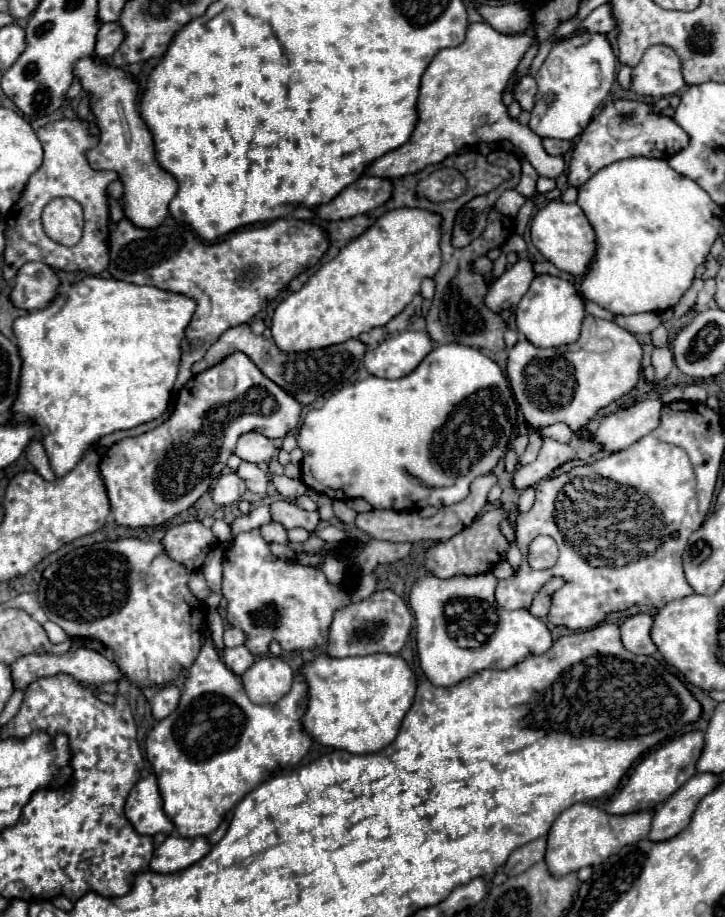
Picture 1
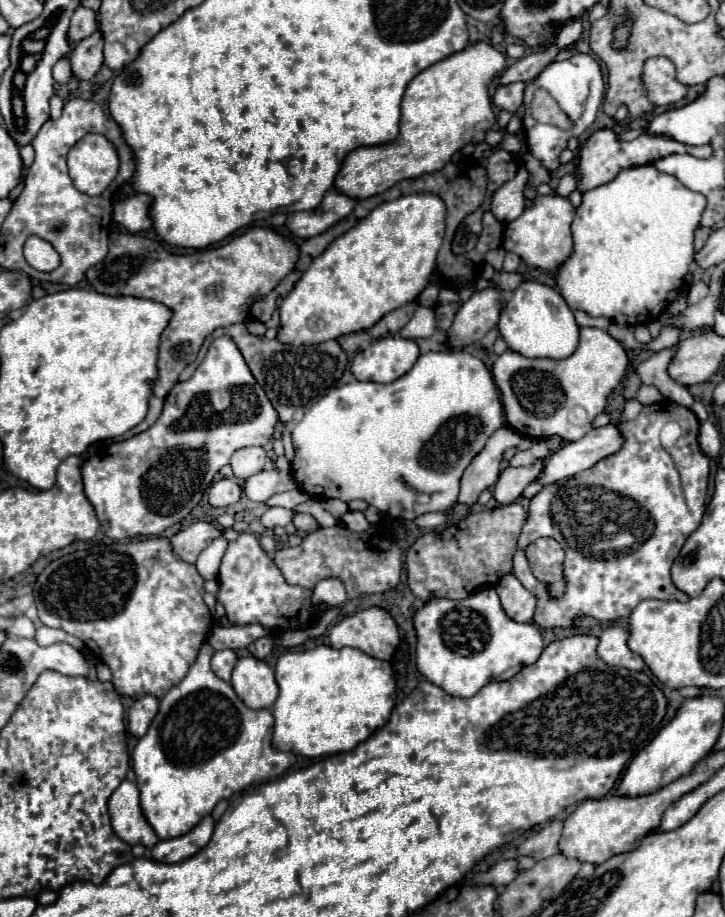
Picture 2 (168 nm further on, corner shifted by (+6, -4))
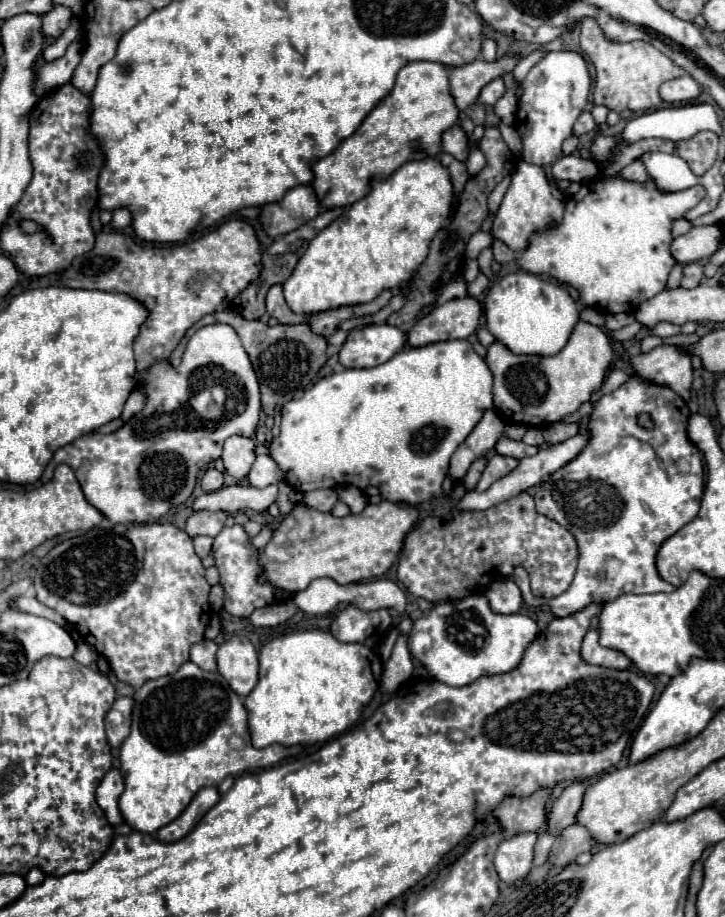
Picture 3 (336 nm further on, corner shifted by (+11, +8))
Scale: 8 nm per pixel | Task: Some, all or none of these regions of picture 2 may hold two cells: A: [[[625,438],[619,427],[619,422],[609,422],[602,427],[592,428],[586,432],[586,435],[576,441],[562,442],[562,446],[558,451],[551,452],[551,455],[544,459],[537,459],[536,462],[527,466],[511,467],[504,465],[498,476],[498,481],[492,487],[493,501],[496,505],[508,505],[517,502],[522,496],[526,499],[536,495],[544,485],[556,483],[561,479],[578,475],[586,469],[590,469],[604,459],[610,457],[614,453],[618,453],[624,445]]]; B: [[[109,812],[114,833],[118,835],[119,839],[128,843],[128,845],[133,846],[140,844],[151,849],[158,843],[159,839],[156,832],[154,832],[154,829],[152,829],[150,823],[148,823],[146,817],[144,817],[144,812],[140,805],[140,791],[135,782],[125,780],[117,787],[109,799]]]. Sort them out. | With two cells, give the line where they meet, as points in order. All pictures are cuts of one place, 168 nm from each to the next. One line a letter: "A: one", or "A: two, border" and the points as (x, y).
A: two, border (545, 460), (543, 469), (521, 492), (522, 495)
B: one

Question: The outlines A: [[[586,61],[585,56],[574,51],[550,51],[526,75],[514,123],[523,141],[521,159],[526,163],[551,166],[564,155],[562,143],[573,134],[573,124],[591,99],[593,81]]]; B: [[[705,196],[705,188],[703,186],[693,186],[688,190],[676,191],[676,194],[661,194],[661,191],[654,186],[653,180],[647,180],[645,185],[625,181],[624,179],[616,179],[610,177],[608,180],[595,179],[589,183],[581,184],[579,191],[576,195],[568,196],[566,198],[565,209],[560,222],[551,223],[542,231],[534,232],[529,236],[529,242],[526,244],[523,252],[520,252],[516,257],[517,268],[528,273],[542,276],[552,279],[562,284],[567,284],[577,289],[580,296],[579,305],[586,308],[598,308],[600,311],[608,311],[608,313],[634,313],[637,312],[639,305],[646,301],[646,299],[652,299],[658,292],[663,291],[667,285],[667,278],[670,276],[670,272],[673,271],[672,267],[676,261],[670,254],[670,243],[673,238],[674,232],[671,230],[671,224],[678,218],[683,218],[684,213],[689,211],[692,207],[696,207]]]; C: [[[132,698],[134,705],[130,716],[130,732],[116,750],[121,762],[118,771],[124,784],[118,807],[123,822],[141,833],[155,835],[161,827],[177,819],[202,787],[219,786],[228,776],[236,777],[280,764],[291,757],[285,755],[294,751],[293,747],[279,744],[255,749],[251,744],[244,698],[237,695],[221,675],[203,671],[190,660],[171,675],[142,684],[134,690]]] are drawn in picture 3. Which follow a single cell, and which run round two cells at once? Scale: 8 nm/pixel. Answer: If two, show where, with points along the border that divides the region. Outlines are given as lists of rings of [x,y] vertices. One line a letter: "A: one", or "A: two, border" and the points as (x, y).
A: one
B: one
C: one

